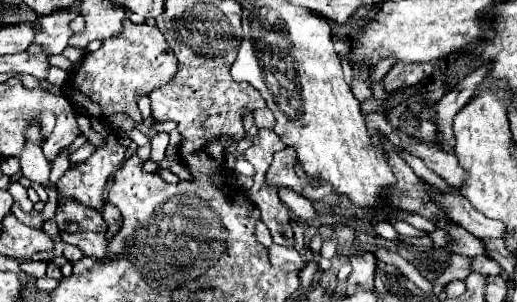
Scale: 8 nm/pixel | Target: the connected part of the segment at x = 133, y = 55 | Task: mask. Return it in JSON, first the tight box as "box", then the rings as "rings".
{"box":[63,20,177,122],"rings":[[[123,20],[123,34],[119,38],[109,38],[103,42],[103,46],[95,52],[89,52],[83,56],[83,66],[77,72],[69,72],[67,82],[63,84],[63,96],[69,98],[73,108],[77,112],[85,112],[87,116],[99,118],[99,120],[109,120],[111,114],[115,112],[125,112],[131,116],[135,122],[141,122],[143,116],[137,108],[137,94],[149,94],[153,88],[167,84],[177,72],[177,60],[165,40],[165,36],[159,32],[159,28],[151,28],[147,24],[133,24],[131,20]]]}

